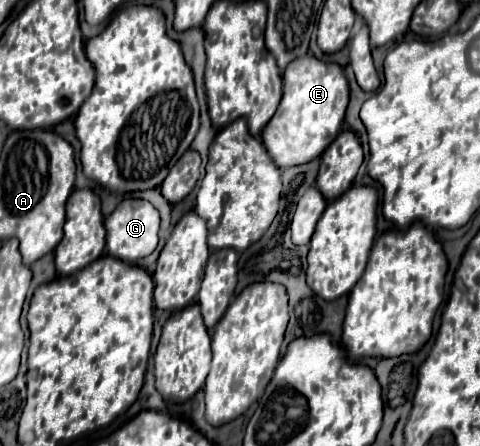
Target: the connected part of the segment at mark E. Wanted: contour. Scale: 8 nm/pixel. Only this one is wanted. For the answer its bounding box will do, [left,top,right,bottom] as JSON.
[261,54,349,168]

